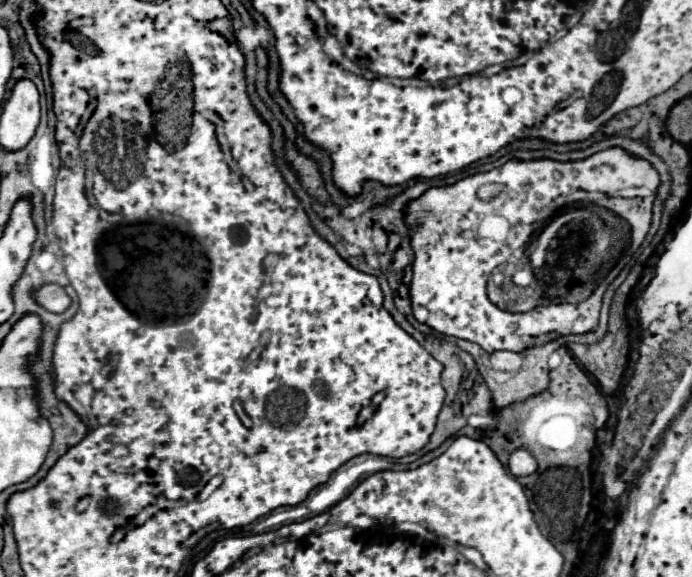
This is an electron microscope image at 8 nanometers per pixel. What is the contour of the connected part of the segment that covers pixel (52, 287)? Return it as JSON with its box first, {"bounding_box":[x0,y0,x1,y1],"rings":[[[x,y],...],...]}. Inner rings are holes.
{"bounding_box":[32,283,70,313],"rings":[[[46,283],[38,289],[32,291],[32,299],[44,307],[46,311],[52,311],[52,313],[62,313],[64,309],[68,309],[70,305],[70,297],[66,295],[66,291],[56,285],[56,283]]]}

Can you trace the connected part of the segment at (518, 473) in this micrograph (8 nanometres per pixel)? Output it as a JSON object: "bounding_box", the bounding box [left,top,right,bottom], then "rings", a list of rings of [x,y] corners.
{"bounding_box":[508,449,538,477],"rings":[[[516,449],[510,455],[508,469],[514,477],[522,477],[522,475],[532,475],[538,469],[538,465],[536,465],[536,459],[526,449]]]}

